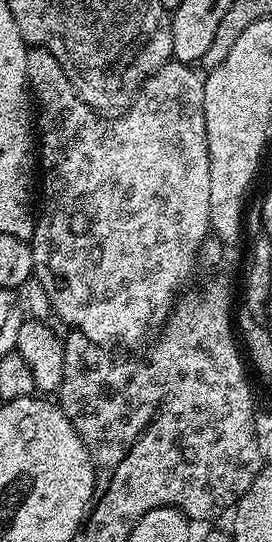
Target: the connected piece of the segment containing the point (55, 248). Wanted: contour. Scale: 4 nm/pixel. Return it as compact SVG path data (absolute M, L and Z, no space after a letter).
M34 46L27 49L27 82L30 91L33 93L33 100L39 103L39 116L37 112L37 140L41 145L41 172L43 168L43 180L41 176L41 192L43 188L43 212L41 208L41 215L38 217L35 234L31 237L29 243L33 250L33 262L35 263L34 279L39 280L39 284L43 287L43 292L47 295L47 300L51 303L51 308L64 320L68 325L68 329L85 334L85 338L89 338L95 344L102 344L104 348L111 350L120 344L123 348L131 348L134 344L139 344L147 335L152 335L151 328L158 329L160 325L166 321L171 314L171 309L176 303L177 297L180 295L179 287L186 282L191 276L191 271L195 268L195 260L197 264L197 257L200 255L203 247L203 241L208 239L209 229L211 227L211 219L209 218L209 150L207 149L207 131L205 130L205 90L203 89L204 77L198 76L195 73L196 69L189 64L180 64L178 62L168 62L164 68L154 72L151 77L146 80L142 88L139 90L135 101L127 107L126 112L122 113L118 118L104 118L100 113L95 112L88 104L80 100L79 95L75 93L75 87L69 82L69 78L65 74L65 70L61 66L61 62L57 62L57 58L53 58L53 54L49 54L47 48L36 48Z

